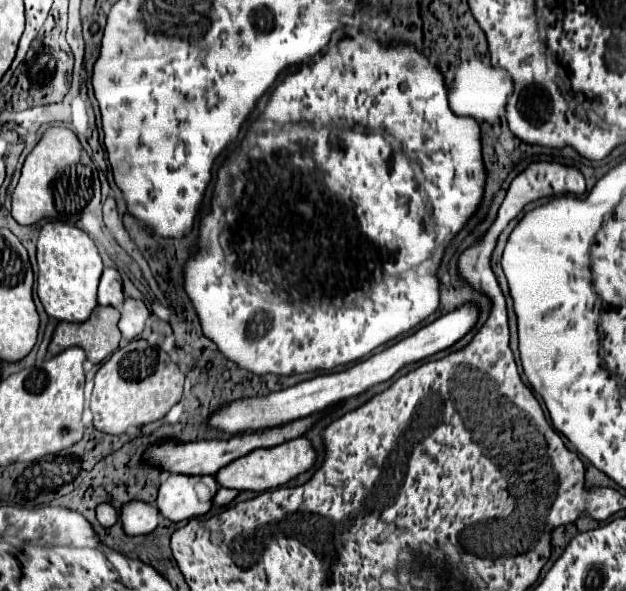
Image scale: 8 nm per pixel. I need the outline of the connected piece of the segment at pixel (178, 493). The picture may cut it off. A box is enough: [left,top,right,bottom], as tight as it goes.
[157,473,219,523]

